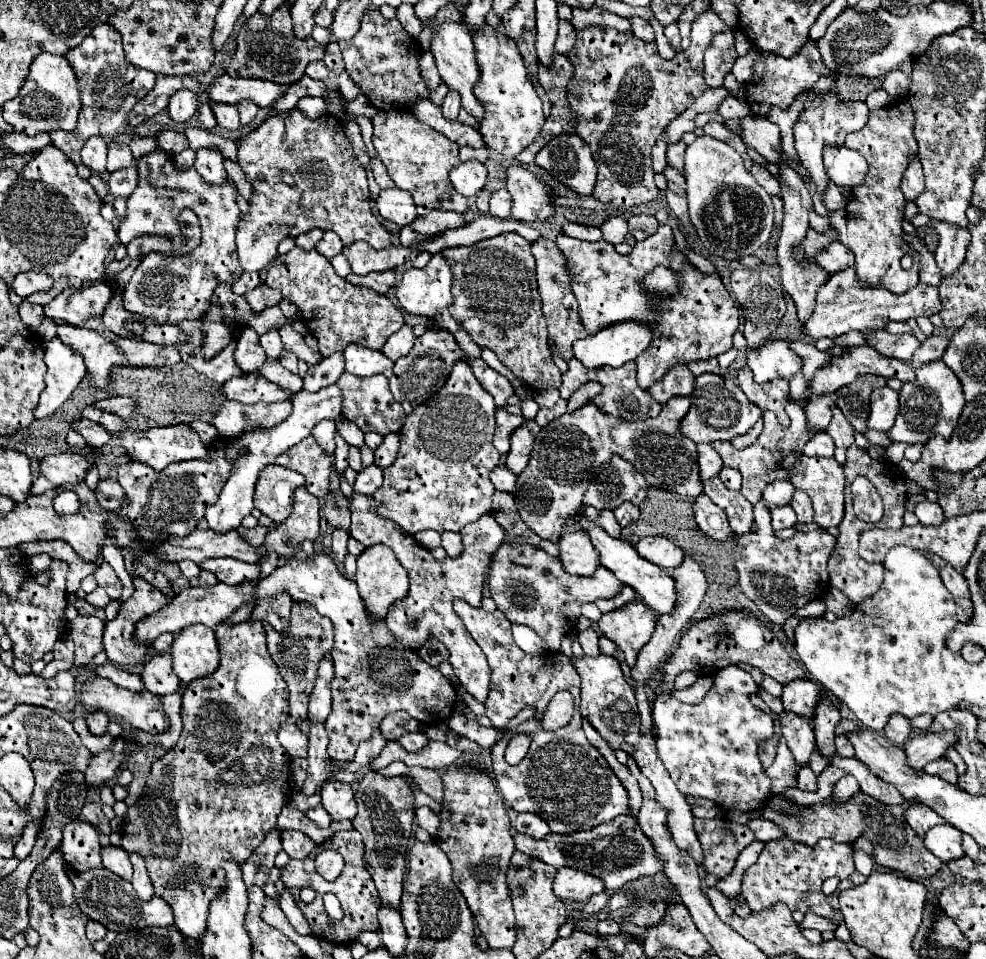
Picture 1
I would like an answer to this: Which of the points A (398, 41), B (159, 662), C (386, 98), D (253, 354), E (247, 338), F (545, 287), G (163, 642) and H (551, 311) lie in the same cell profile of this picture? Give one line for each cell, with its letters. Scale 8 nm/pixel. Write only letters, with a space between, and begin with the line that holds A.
A C
B
D E
F H
G

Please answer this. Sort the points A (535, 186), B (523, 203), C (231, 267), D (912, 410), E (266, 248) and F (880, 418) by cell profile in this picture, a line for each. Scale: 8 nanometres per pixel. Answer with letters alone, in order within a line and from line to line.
A B
C
D
E
F

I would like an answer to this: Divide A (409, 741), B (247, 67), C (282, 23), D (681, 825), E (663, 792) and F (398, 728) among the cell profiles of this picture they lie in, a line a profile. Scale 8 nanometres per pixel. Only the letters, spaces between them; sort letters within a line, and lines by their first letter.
A
B C
D E
F

